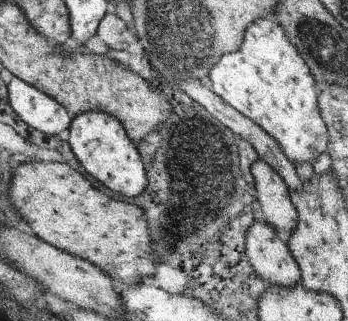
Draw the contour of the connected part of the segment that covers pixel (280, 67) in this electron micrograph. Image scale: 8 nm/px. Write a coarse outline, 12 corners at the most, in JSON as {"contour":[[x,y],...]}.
{"contour":[[274,18],[217,58],[209,90],[289,162],[328,137],[315,80]]}

